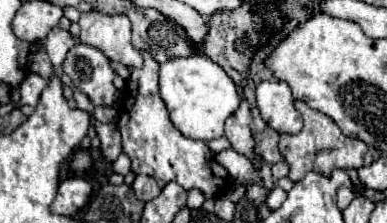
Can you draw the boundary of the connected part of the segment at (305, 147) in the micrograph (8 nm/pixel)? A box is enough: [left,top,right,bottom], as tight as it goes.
[280,101,370,181]

